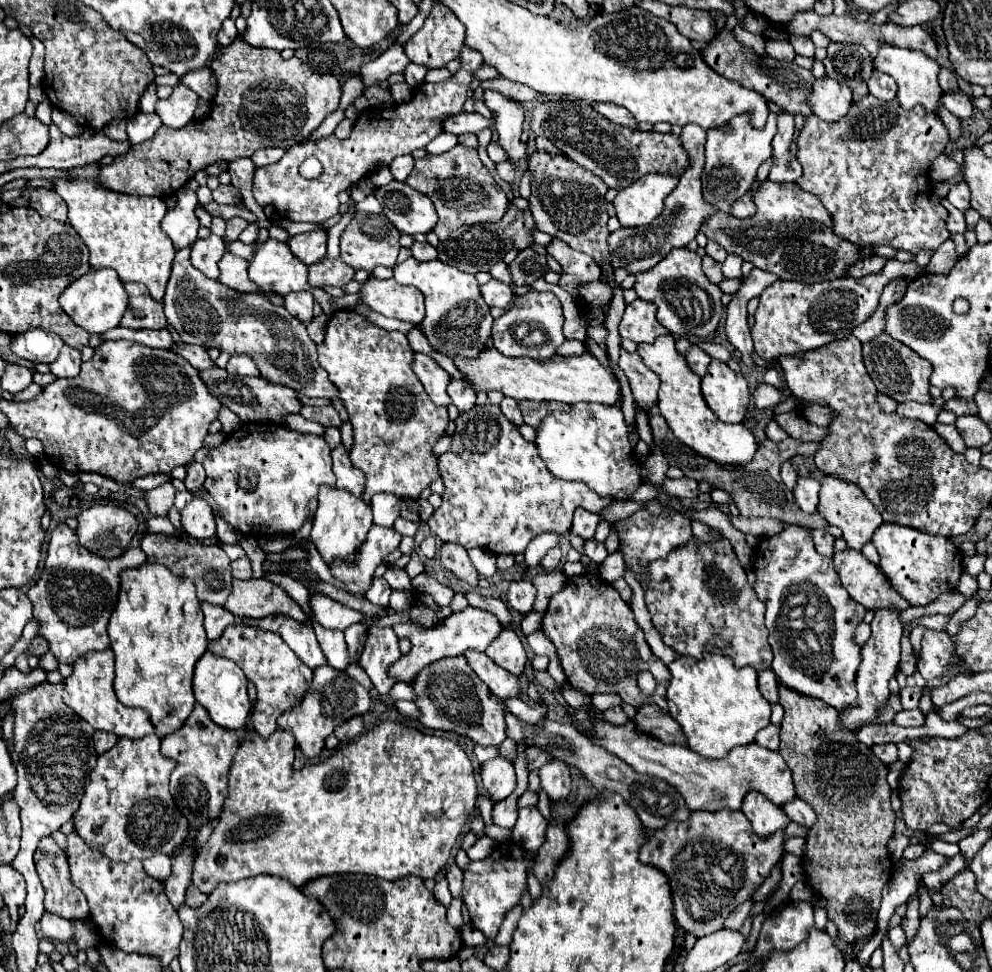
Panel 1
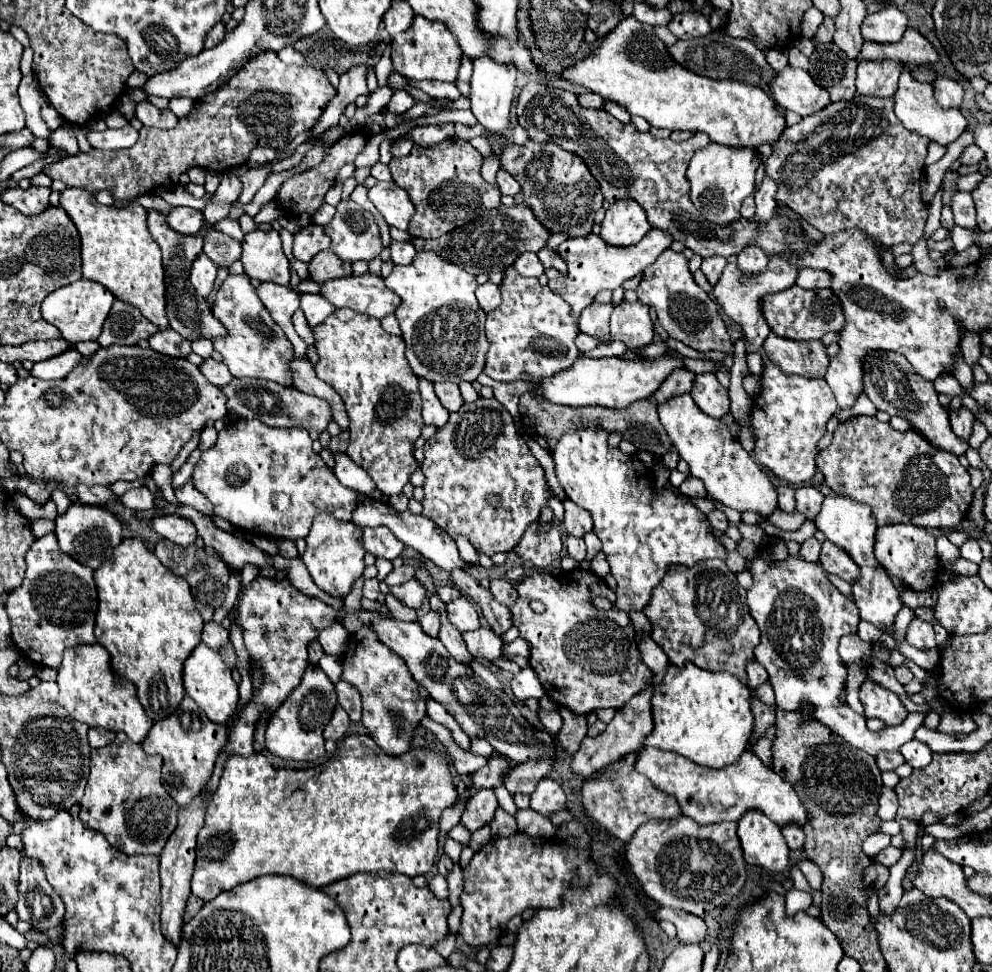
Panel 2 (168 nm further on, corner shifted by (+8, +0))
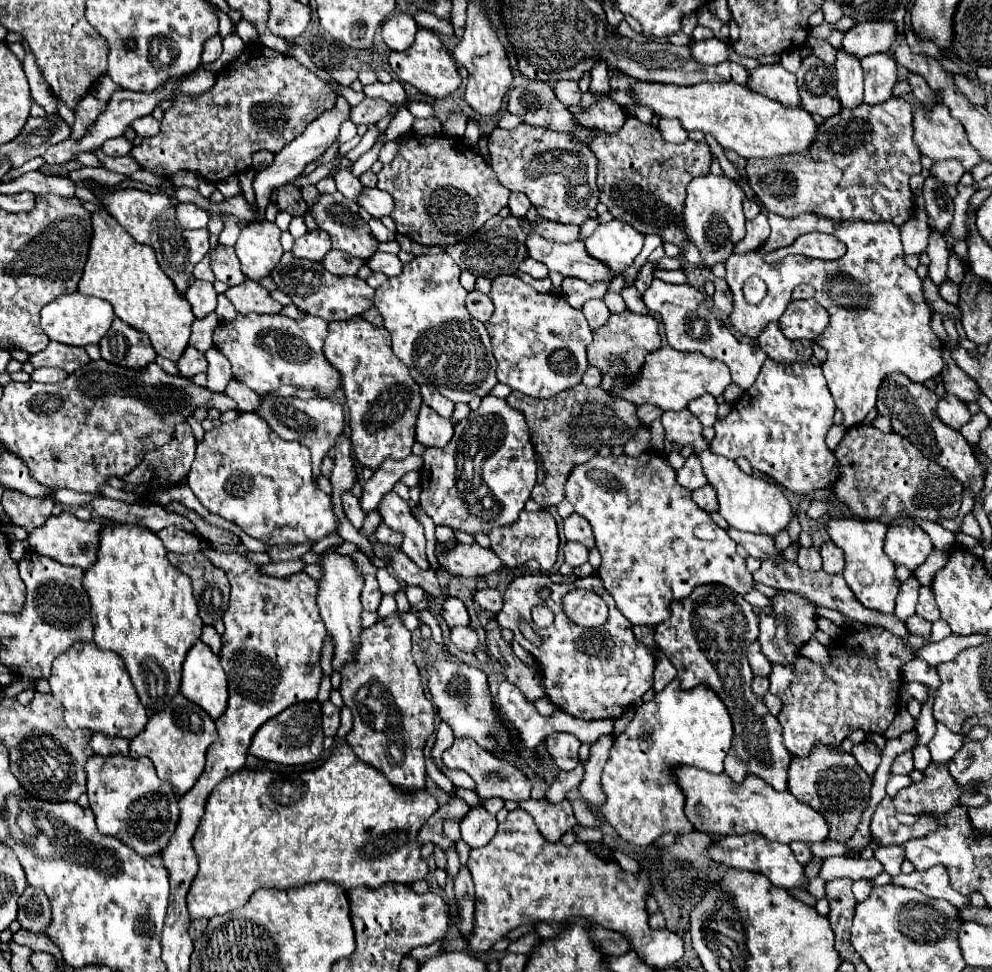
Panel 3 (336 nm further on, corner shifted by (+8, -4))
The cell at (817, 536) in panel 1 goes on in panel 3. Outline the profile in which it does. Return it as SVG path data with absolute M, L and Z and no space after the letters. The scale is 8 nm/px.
M801 547L799 549L799 557L797 557L797 565L803 569L803 571L819 571L821 569L821 555L819 555L819 549L817 547Z

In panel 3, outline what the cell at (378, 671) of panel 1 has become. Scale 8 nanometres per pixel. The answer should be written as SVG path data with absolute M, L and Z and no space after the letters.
M397 613L363 629L357 661L341 671L341 697L353 713L353 729L345 737L355 755L381 771L399 791L425 789L423 747L433 727L433 703L425 697L419 667L411 655L411 631Z

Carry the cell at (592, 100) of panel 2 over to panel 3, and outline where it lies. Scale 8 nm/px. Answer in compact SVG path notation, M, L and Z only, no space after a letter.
M557 81L553 85L553 91L555 91L557 99L567 107L579 105L579 101L581 101L581 91L579 91L579 85L575 81Z

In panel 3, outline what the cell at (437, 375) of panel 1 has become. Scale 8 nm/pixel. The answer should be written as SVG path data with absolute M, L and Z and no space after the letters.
M421 405L417 423L415 423L415 439L425 447L445 447L453 435L453 425L449 419L441 419L431 407Z

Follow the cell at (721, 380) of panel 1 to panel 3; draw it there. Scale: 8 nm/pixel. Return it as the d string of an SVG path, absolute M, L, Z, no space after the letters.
M701 395L699 399L689 401L687 409L701 421L703 427L713 427L717 421L717 403L713 395Z

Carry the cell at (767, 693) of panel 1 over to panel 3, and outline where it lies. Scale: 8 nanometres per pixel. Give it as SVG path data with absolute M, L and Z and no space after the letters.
M753 641L749 647L747 647L747 659L749 659L749 665L753 669L755 675L761 675L761 677L767 677L769 675L769 669L771 669L771 663L765 659L765 655L761 653L761 645L757 641Z

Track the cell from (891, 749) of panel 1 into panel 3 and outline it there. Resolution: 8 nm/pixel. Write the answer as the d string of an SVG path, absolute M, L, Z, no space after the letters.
M905 751L905 753L897 755L895 761L893 761L893 767L891 767L891 773L895 773L895 775L909 775L911 771L913 771L913 753Z

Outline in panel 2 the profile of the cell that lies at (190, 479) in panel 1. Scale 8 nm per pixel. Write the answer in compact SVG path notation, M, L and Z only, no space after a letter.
M187 481L185 485L181 485L181 487L175 491L175 497L179 499L179 503L191 505L193 509L197 509L197 511L203 513L203 515L213 515L211 503L207 501L205 495L201 495L201 493L193 487L193 481Z

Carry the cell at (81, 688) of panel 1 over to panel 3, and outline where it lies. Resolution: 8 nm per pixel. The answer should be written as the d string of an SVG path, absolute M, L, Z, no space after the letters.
M77 641L65 655L53 661L49 679L51 695L65 707L65 723L71 729L91 729L107 735L135 737L147 723L147 709L141 705L123 659L113 651L99 649L93 641Z

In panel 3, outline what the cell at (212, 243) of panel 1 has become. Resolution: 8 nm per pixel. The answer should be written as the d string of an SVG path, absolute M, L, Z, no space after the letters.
M195 281L195 285L191 285L187 289L185 299L191 303L193 315L197 319L203 319L205 315L213 313L217 307L217 293L215 293L213 285L205 283L205 281Z

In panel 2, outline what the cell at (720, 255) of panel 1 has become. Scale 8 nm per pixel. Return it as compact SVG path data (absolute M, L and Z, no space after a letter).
M713 255L713 257L709 257L709 259L703 259L703 263L701 263L701 271L703 271L705 277L709 279L709 283L715 285L715 281L719 279L719 275L721 275L721 271L723 271L725 265L727 265L727 259L725 259L725 257L717 257L717 255Z

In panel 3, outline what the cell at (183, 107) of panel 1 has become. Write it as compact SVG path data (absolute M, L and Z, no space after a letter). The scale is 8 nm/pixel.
M145 115L145 117L137 119L137 121L133 121L131 129L133 129L139 137L153 137L153 135L157 135L159 125L161 125L161 123L159 123L157 119L153 119L151 115Z

